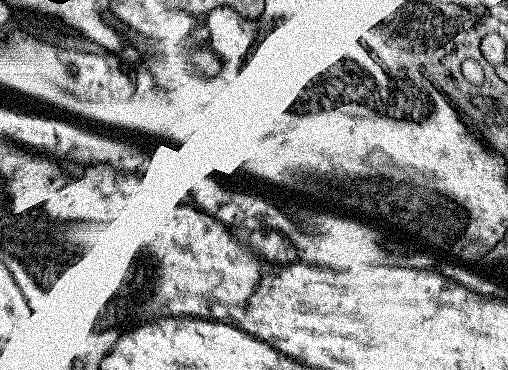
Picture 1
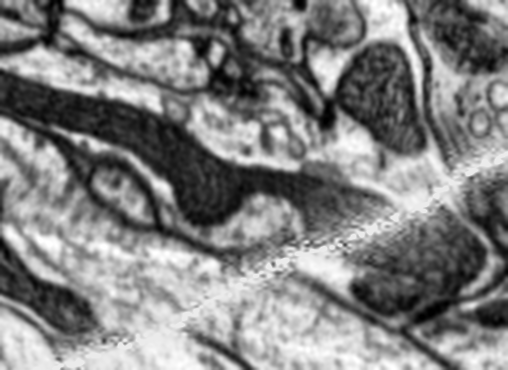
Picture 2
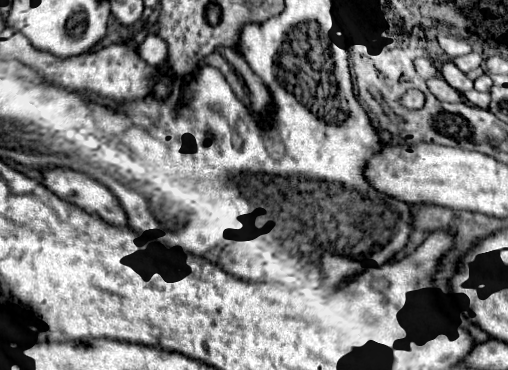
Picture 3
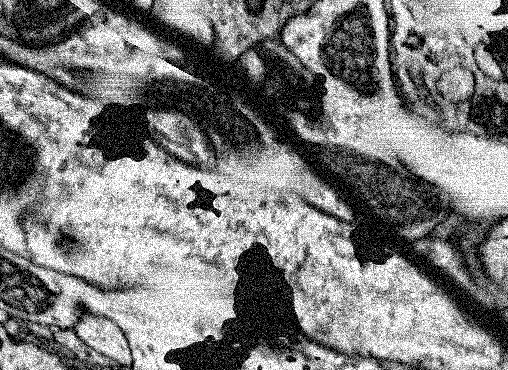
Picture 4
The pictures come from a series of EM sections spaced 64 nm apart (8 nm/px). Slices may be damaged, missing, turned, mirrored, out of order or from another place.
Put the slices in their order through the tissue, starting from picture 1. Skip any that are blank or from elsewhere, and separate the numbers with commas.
1, 2, 3, 4

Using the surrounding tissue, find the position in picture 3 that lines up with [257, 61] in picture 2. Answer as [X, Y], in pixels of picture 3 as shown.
[188, 46]

